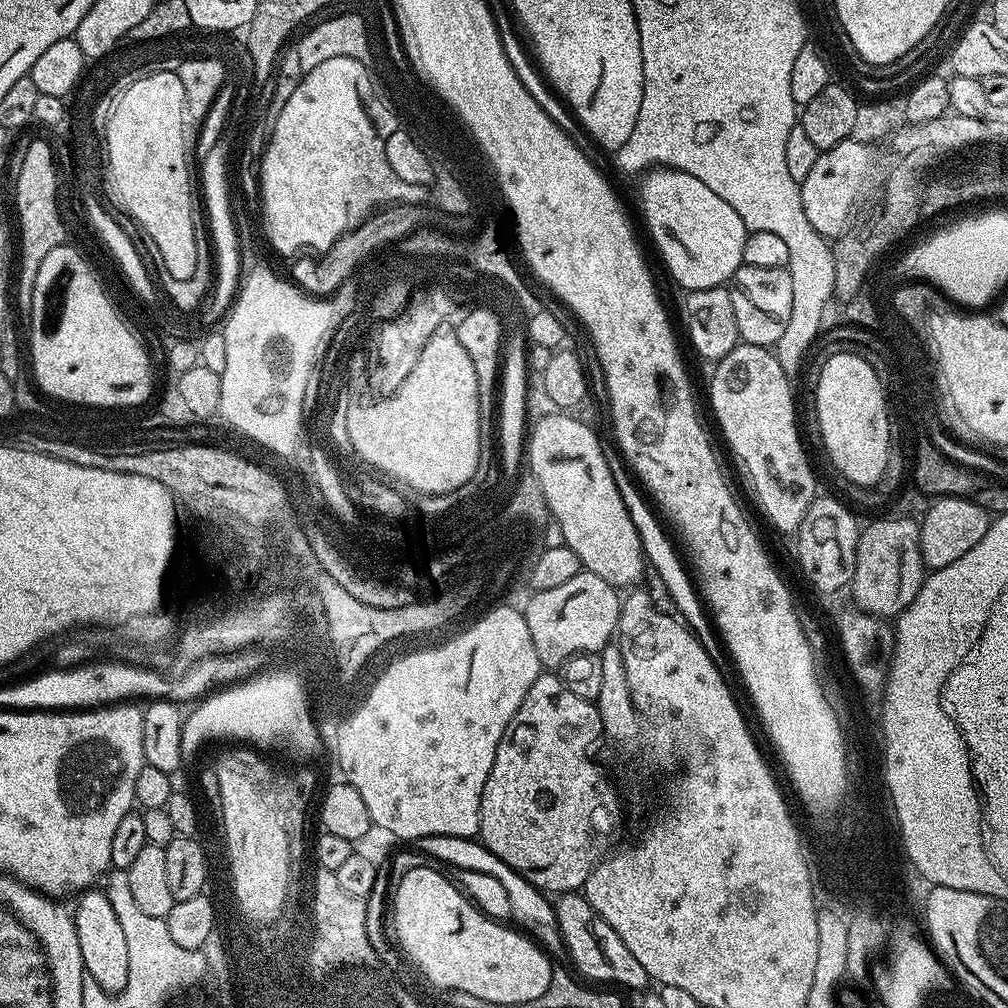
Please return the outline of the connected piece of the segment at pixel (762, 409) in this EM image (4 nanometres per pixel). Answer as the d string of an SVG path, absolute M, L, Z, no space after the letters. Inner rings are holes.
M736 344L726 358L715 361L712 381L708 384L708 400L712 403L712 412L720 423L720 432L732 452L744 463L748 476L752 479L752 488L756 491L756 500L764 511L764 516L780 532L794 534L799 530L806 510L818 495L816 476L812 473L812 464L804 453L804 444L800 441L800 428L796 425L796 400L792 397L792 384L789 373L778 366L775 351L745 344Z

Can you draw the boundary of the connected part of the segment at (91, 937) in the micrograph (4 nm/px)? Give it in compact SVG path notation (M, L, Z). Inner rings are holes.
M103 890L85 891L77 900L80 901L74 907L74 919L85 973L94 978L102 990L121 992L126 986L126 978L130 978L130 957L126 951L126 938L122 935L118 914L114 914L114 906L110 906L110 898L106 898Z

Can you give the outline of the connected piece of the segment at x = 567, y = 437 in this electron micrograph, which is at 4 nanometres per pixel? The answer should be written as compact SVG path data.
M552 414L556 416L544 416L537 422L526 436L526 464L532 467L530 476L536 480L541 493L545 498L545 504L548 507L551 519L554 524L560 527L560 532L564 535L563 543L570 549L574 550L574 554L578 554L581 565L587 571L598 574L598 578L602 578L608 584L613 586L621 586L620 584L632 584L628 586L636 586L640 579L646 573L646 561L644 558L644 547L640 544L638 538L638 530L634 530L634 522L630 522L630 514L626 514L626 506L622 502L622 494L618 494L618 486L614 486L614 478L610 474L610 466L606 466L606 458L604 457L605 445L600 444L600 440L596 437L596 432L588 424L583 424L576 417L576 414Z

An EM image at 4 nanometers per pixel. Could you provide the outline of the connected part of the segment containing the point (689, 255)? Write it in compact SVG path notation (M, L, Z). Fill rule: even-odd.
M700 188L696 200L680 200L684 204L684 225L675 229L674 235L664 240L664 250L659 254L668 272L684 290L706 290L727 285L733 274L744 263L742 246L746 246L748 227L738 218L734 206L722 202L714 190Z

